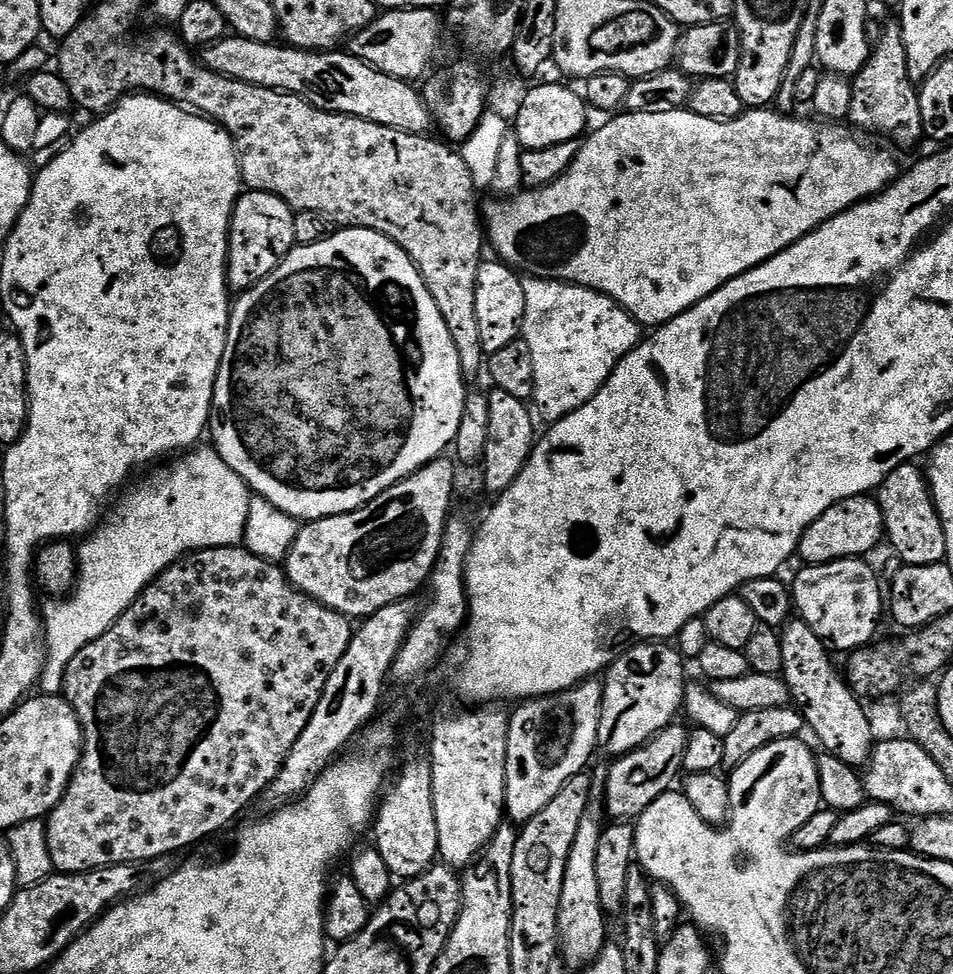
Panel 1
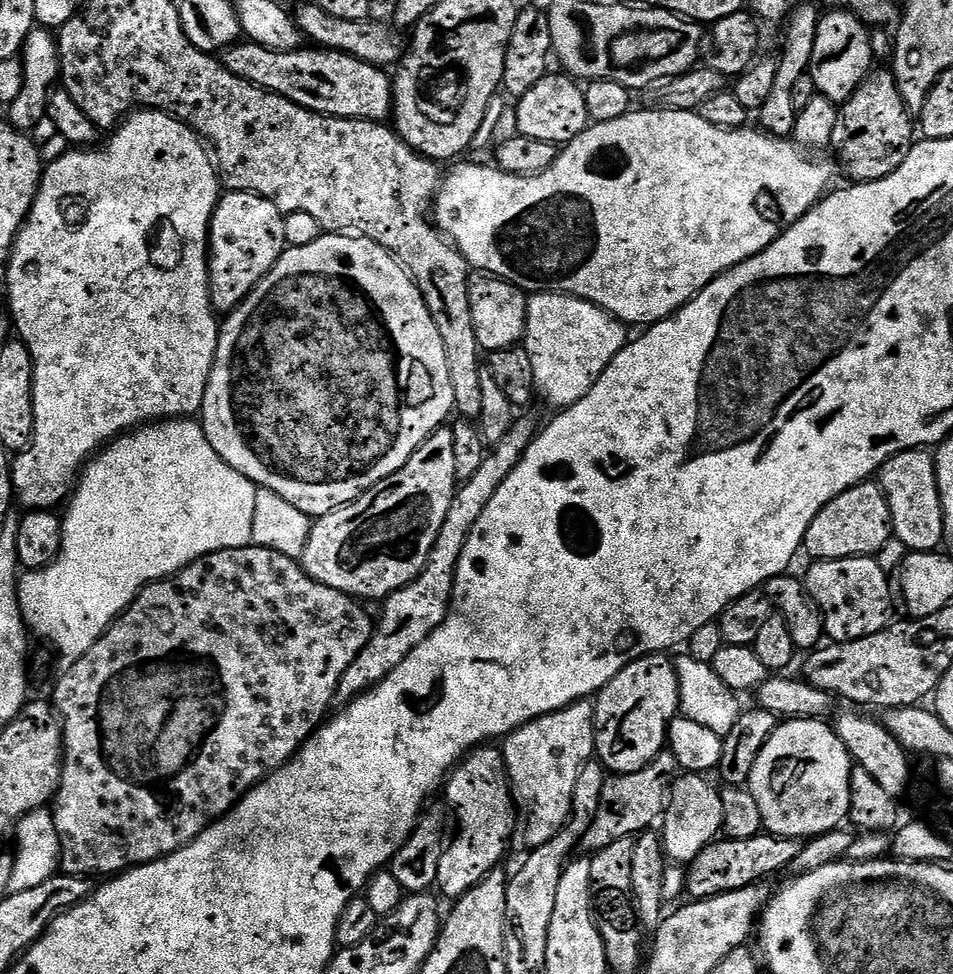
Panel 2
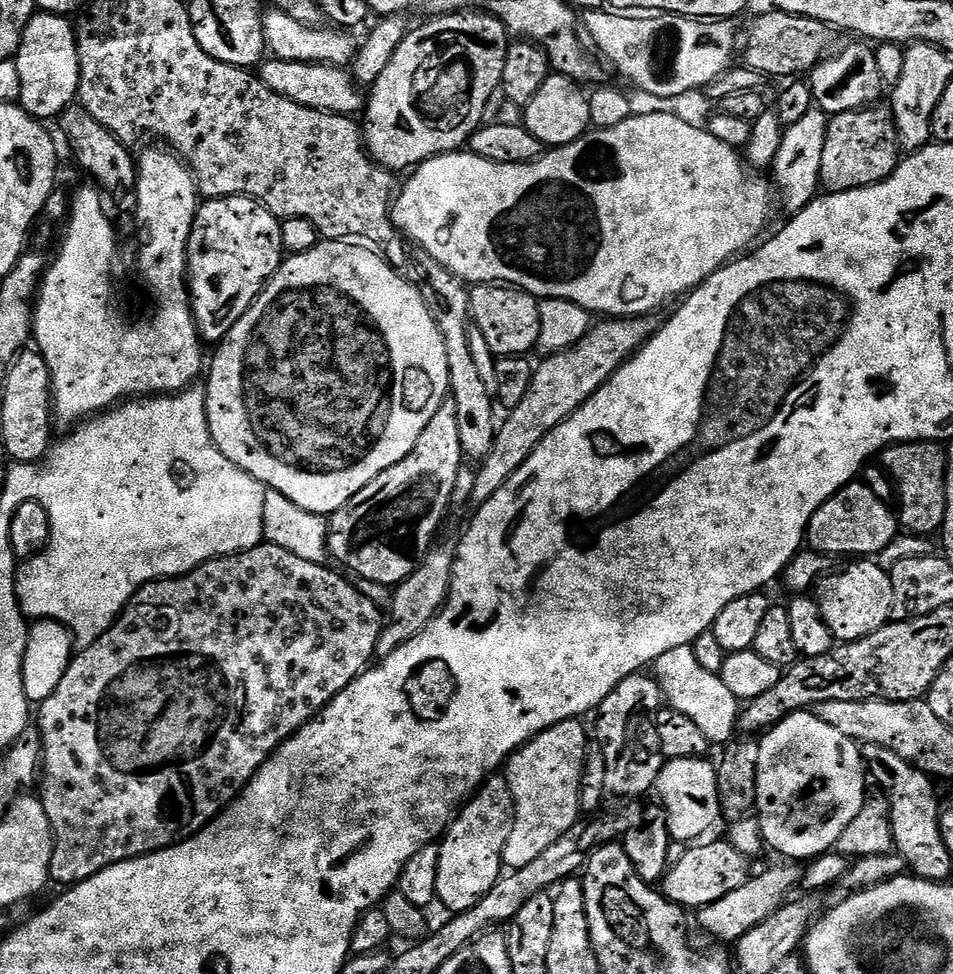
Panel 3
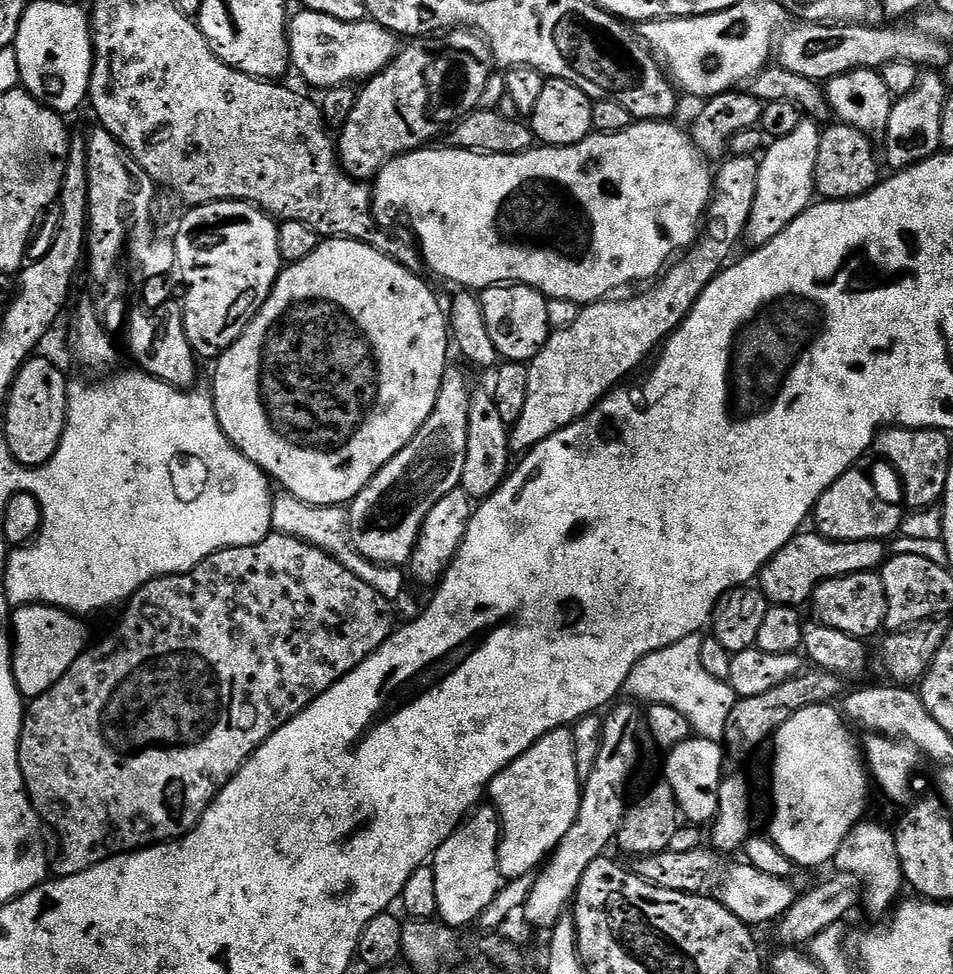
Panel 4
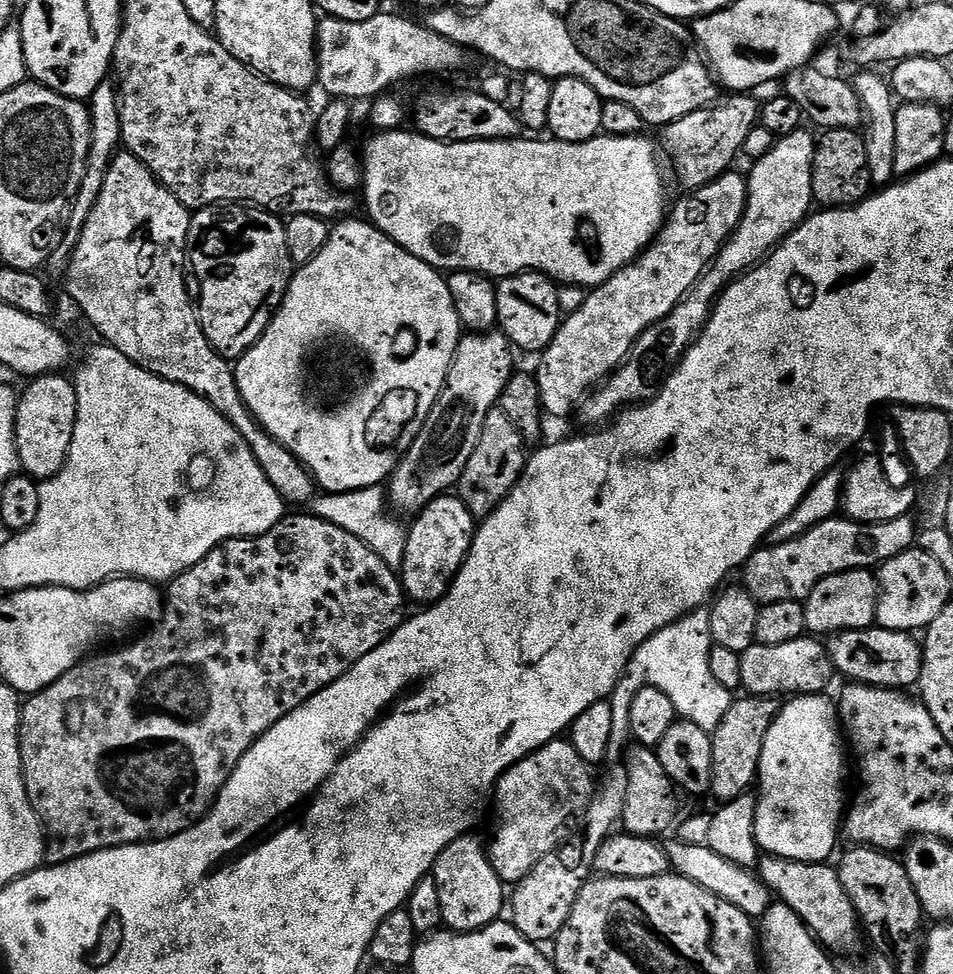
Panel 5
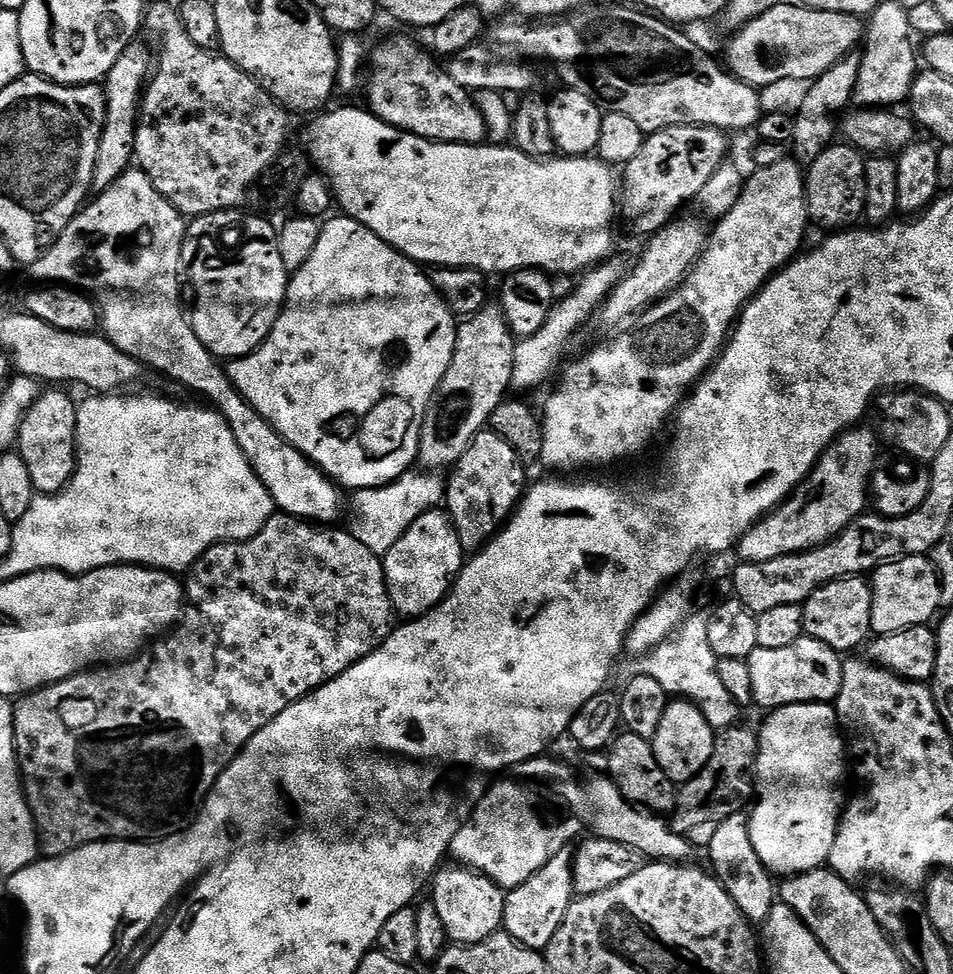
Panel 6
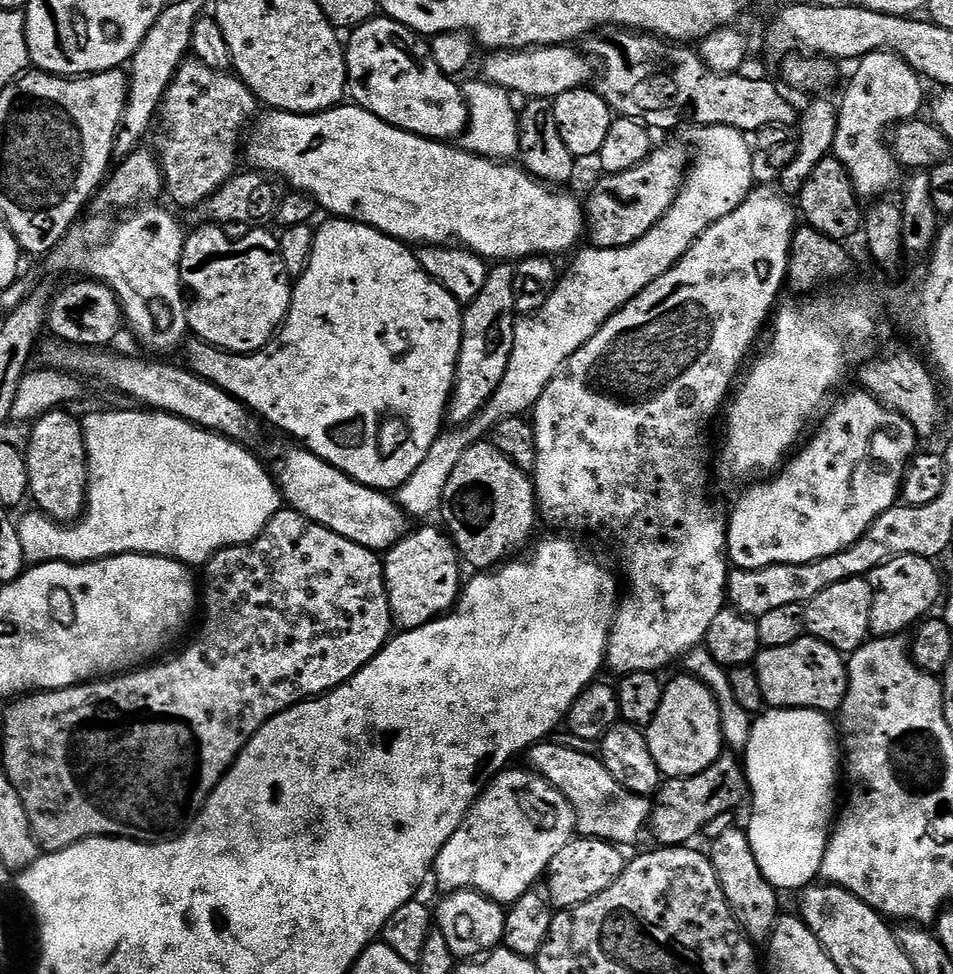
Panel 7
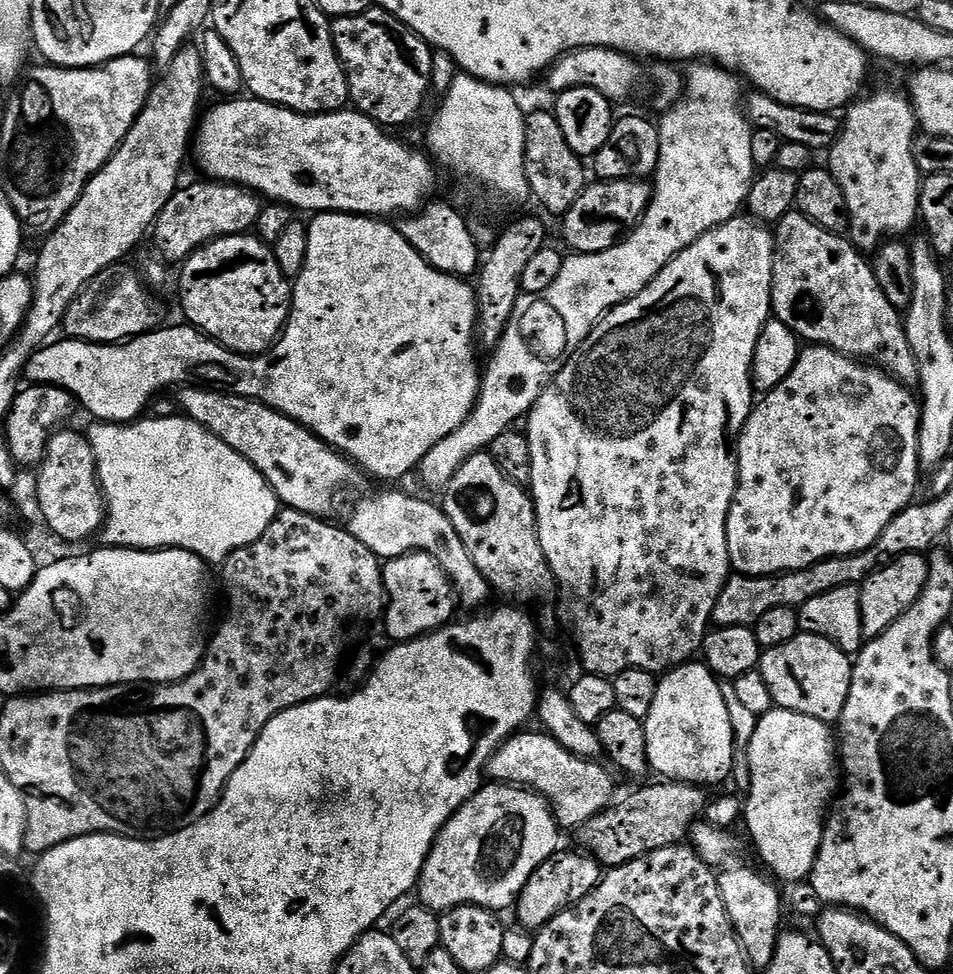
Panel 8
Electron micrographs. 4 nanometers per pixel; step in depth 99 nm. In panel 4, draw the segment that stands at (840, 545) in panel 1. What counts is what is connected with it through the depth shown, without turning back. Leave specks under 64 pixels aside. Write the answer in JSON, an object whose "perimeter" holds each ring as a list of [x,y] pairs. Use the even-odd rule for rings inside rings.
{"perimeter":[[[853,470],[842,474],[842,478],[838,478],[838,482],[834,482],[834,486],[830,486],[826,490],[826,494],[822,494],[822,498],[818,498],[814,509],[814,521],[816,520],[814,528],[827,540],[884,542],[900,532],[898,530],[900,523],[904,520],[905,509],[899,503],[897,504],[883,500],[879,490],[876,489],[875,482],[866,473]]]}

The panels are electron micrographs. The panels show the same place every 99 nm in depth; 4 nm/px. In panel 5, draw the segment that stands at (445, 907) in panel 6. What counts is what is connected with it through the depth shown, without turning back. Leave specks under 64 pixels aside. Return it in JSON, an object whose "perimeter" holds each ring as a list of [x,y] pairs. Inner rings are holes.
{"perimeter":[[[465,834],[458,837],[434,862],[430,875],[438,886],[438,903],[442,905],[442,914],[440,915],[443,927],[457,932],[477,932],[480,928],[485,928],[501,919],[503,910],[506,908],[506,885],[501,880],[500,875],[494,870],[492,861],[488,859],[488,853],[485,845],[480,845],[480,840],[473,834]]]}

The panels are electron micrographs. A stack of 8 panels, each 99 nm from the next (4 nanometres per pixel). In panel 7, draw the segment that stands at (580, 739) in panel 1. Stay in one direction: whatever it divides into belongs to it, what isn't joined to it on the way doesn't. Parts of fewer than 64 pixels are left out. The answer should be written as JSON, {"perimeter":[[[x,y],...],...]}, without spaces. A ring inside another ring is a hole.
{"perimeter":[[[513,767],[505,770],[485,788],[474,806],[466,814],[462,826],[450,834],[450,842],[442,846],[434,865],[434,880],[444,887],[445,893],[461,892],[470,888],[489,896],[492,900],[505,906],[511,906],[518,898],[522,898],[533,887],[536,879],[543,877],[548,871],[548,863],[574,839],[576,832],[576,811],[570,802],[553,784],[546,782],[537,772]]]}

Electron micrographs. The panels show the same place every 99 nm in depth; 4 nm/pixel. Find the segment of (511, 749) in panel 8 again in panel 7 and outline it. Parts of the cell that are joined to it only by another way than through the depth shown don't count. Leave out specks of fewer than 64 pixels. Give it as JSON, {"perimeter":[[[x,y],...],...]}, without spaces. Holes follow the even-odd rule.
{"perimeter":[[[541,742],[529,748],[526,759],[532,763],[529,764],[531,771],[546,778],[546,782],[553,784],[568,799],[576,811],[576,832],[595,840],[609,840],[617,846],[638,843],[652,819],[653,801],[647,796],[634,796],[630,790],[622,787],[618,778],[606,770],[599,755],[592,753],[591,756],[568,744],[552,743]]]}

